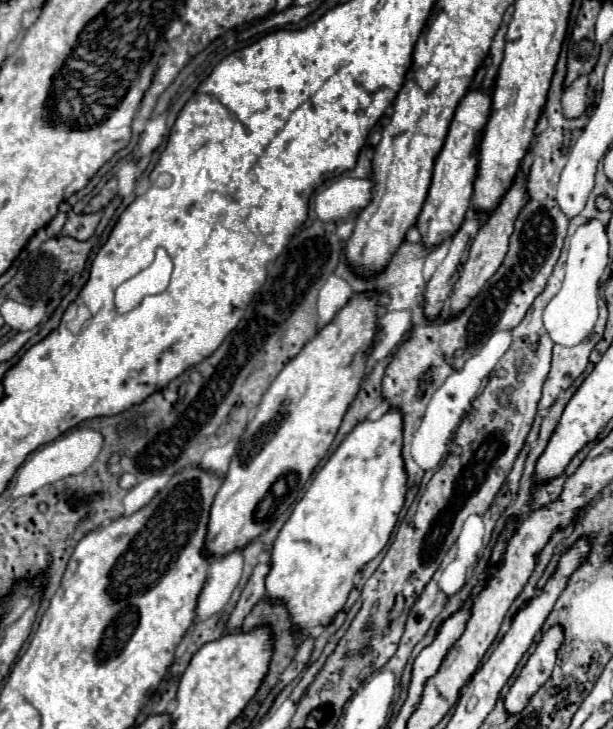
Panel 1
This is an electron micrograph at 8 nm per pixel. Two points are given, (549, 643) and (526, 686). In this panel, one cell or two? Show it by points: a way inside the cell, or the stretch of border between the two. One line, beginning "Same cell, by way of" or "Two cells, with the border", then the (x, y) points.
Same cell, by way of (534, 662)

